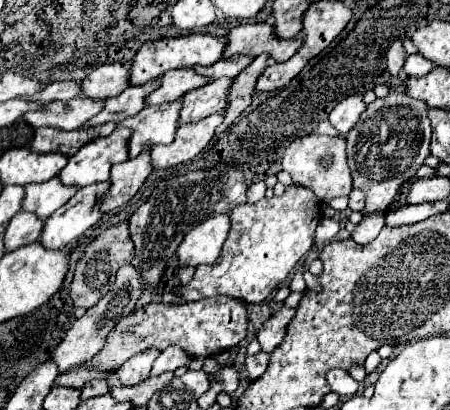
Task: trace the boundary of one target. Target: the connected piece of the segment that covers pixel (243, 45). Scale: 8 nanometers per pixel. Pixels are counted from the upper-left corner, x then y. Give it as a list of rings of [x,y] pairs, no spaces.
[[[245,23],[239,27],[233,27],[231,33],[227,35],[227,47],[223,51],[223,57],[233,57],[233,55],[249,55],[257,57],[261,53],[273,53],[275,61],[287,61],[295,51],[301,47],[301,35],[279,41],[273,35],[273,27],[267,23]]]

